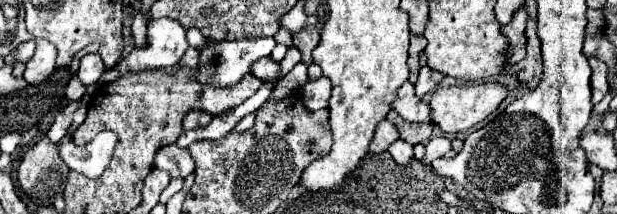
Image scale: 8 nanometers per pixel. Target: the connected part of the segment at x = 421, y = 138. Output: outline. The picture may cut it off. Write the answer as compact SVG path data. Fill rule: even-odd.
M391 111L387 115L387 119L399 129L399 135L403 141L411 143L411 145L417 145L417 143L427 143L431 139L431 129L433 129L433 123L409 123L405 119L399 117L397 111Z

